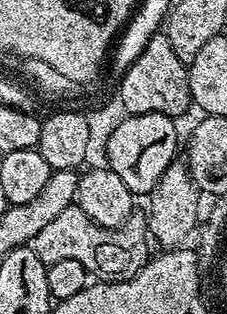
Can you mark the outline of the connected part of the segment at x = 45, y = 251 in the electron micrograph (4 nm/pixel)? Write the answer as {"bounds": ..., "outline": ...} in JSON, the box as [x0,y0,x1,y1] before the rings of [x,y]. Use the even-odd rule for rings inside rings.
{"bounds":[33,204,149,282],"outline":[[[73,204],[65,208],[65,212],[59,213],[43,231],[37,232],[33,249],[46,267],[57,264],[57,260],[78,260],[85,264],[92,279],[124,282],[148,262],[147,242],[149,243],[149,231],[146,217],[142,213],[132,214],[124,226],[110,230],[89,220],[89,216],[85,216],[85,212],[81,212],[81,208]]]}

